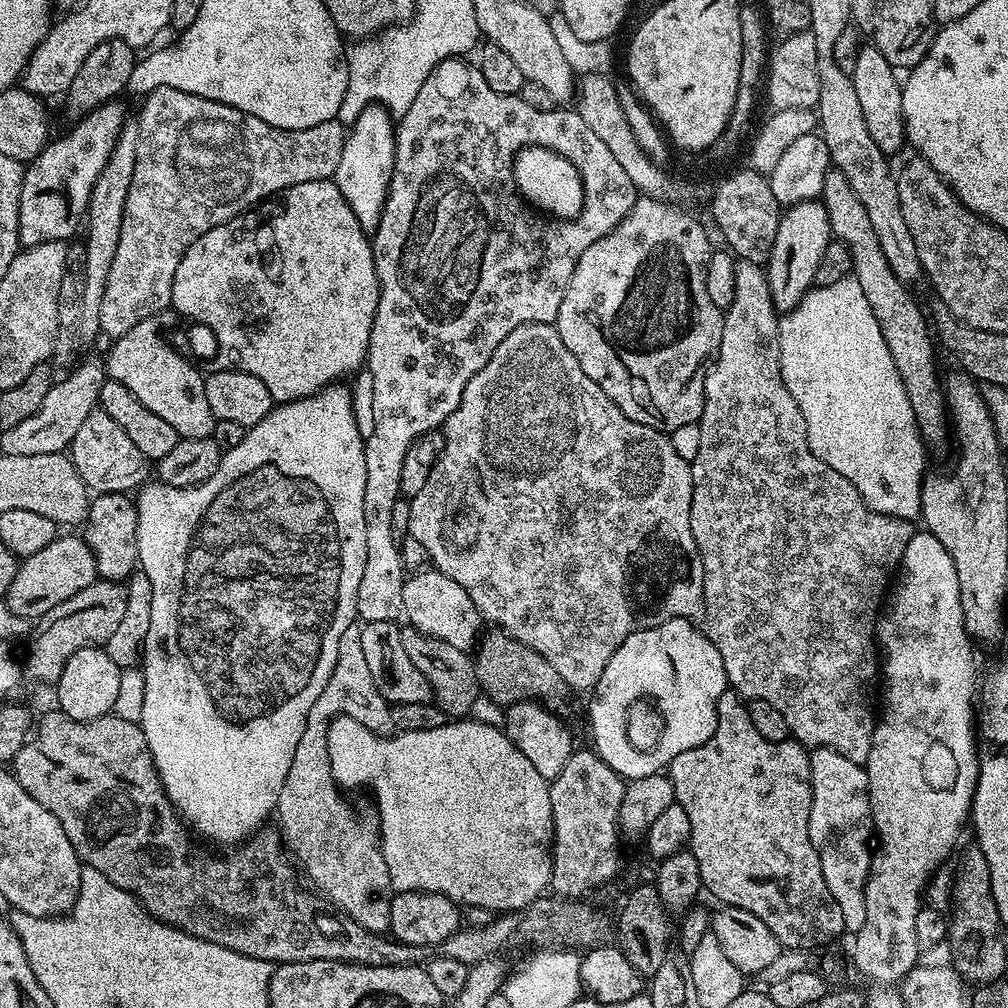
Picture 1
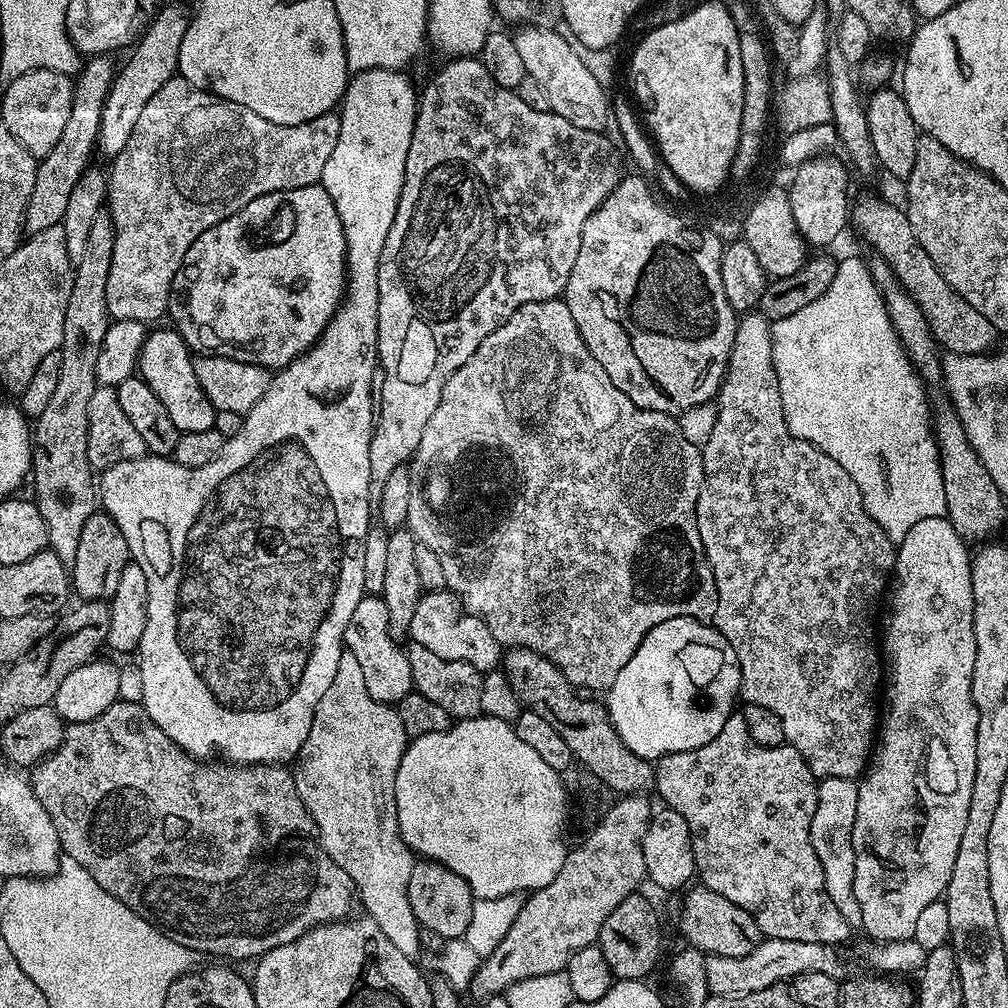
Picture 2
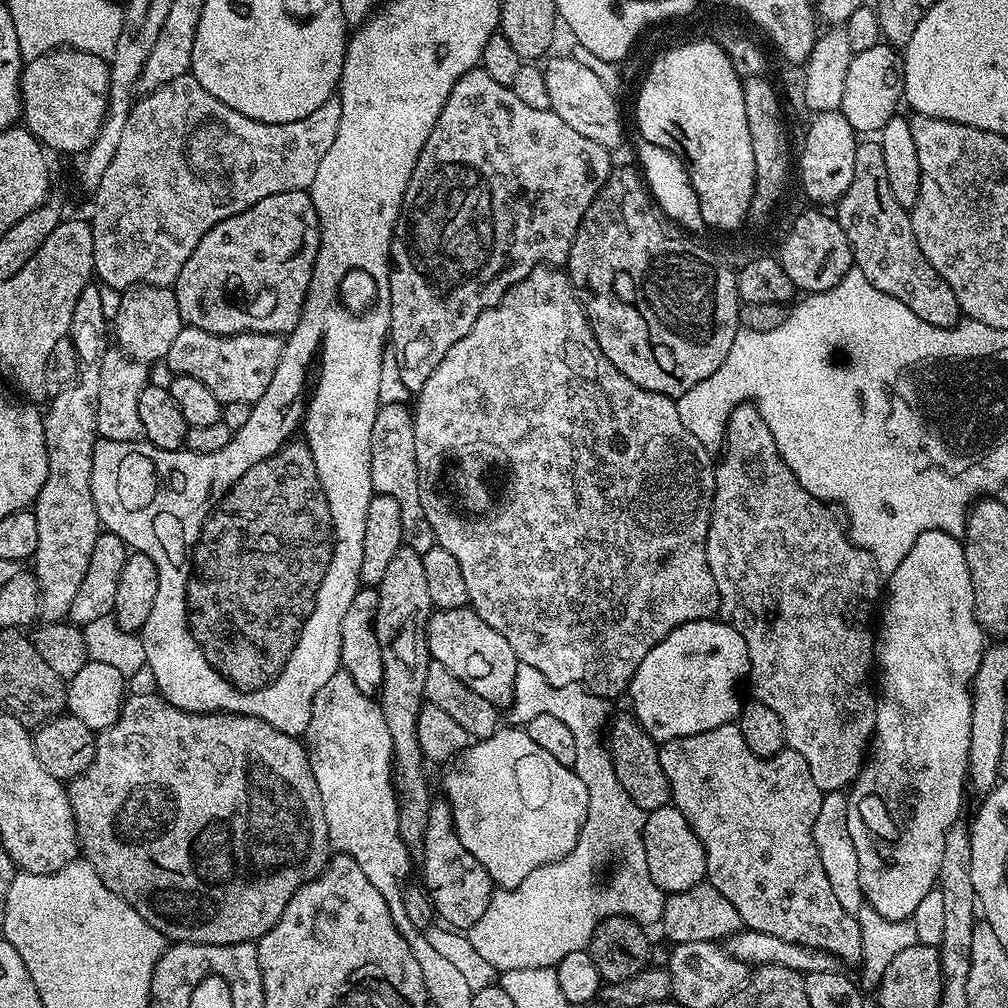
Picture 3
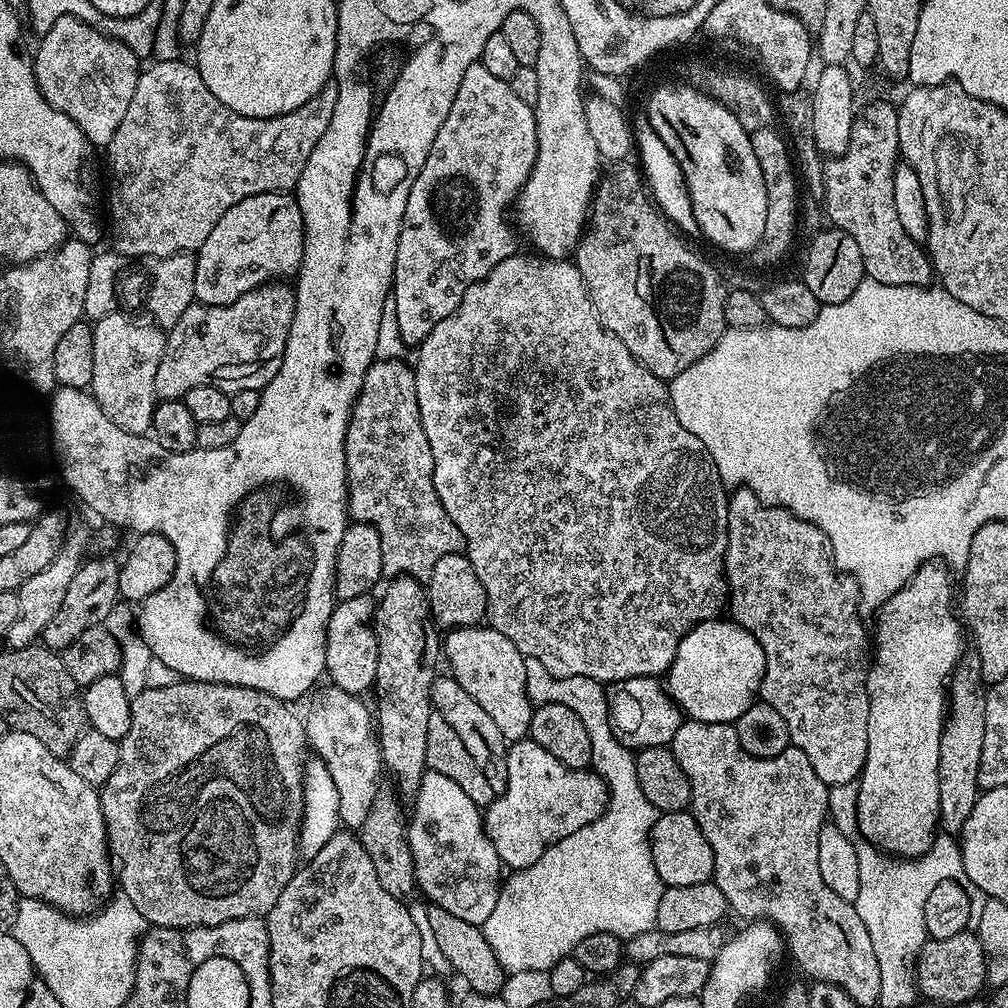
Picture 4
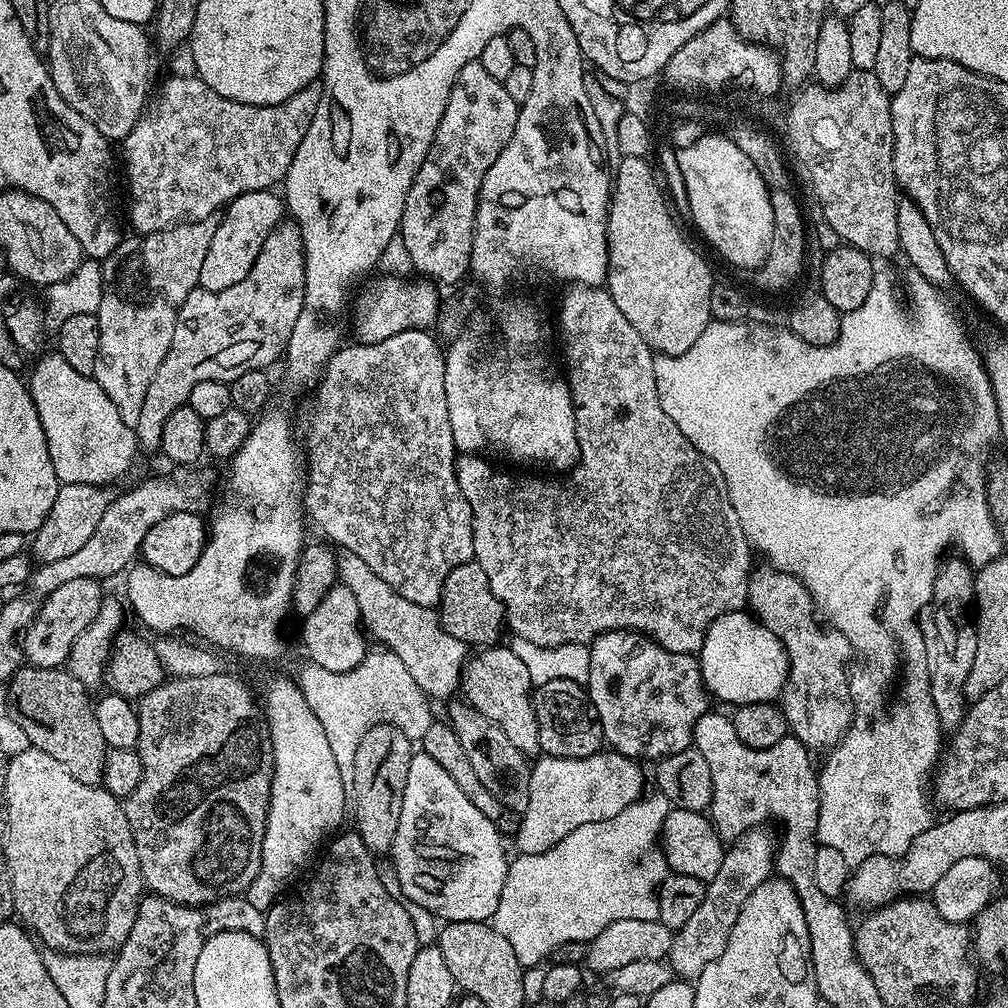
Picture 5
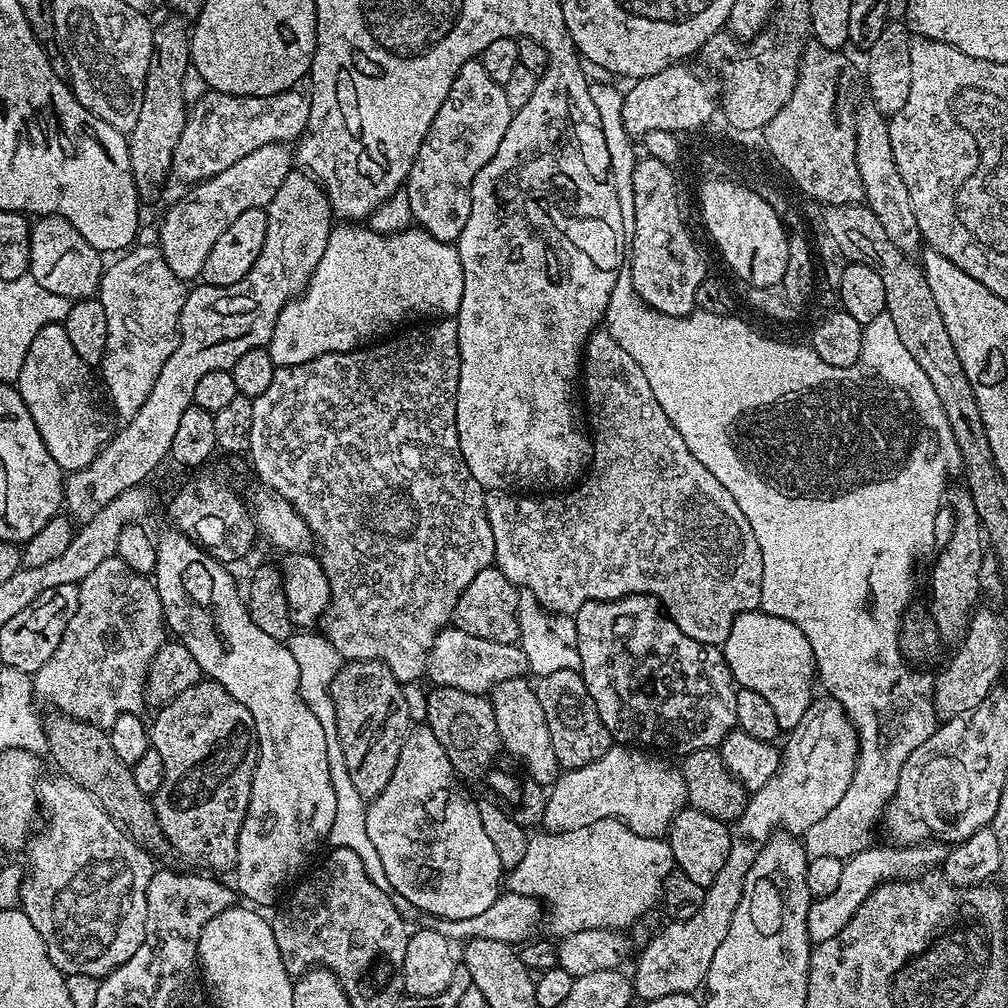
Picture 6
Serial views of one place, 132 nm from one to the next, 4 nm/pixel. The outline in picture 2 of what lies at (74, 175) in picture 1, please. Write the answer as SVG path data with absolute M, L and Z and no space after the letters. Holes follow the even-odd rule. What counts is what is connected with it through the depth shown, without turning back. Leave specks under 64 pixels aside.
M180 4L166 5L149 22L144 37L142 32L134 47L127 53L128 61L117 71L102 110L98 148L108 158L115 158L122 146L126 146L130 134L134 134L134 126L142 115L146 102L150 102L150 98L154 98L154 94L158 94L158 90L162 90L162 86L166 86L166 82L170 82L177 75L178 50L182 50L182 38L186 38L189 19L189 9L184 9Z

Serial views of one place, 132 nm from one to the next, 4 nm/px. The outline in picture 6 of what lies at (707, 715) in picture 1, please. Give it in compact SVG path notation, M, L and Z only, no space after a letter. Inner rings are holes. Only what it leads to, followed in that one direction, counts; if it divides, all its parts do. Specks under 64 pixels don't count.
M759 610L742 614L738 618L734 618L734 626L730 626L730 634L726 638L726 642L722 645L722 651L730 668L732 679L736 681L739 687L745 688L746 690L754 690L754 694L762 694L762 698L766 698L766 702L770 702L770 707L772 707L774 714L778 718L778 726L782 730L790 730L794 726L798 726L798 722L802 722L802 714L806 714L806 710L814 699L814 693L812 693L812 680L814 684L814 677L816 676L816 659L810 650L810 642L806 642L806 634L802 634L802 630L798 630L798 626L794 626L794 622L786 622L786 618L771 616Z

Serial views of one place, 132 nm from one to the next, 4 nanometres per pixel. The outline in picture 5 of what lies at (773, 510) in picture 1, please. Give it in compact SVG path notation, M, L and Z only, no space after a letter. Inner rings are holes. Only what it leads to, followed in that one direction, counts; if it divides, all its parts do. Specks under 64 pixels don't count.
M771 566L763 567L757 567L753 571L748 587L747 607L756 619L766 626L766 630L770 630L783 642L788 655L788 677L784 683L784 691L778 697L779 707L784 709L791 735L797 736L810 750L831 750L843 740L852 727L852 695L848 685L848 659L853 659L854 656L852 644L835 628L821 623L816 606L812 603L812 595L797 576L791 576L789 572L779 572Z

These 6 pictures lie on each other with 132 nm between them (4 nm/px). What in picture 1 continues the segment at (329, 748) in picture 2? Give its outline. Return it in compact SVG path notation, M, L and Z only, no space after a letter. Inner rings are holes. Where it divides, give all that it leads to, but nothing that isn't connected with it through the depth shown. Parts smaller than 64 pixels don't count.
M353 622L342 638L338 638L338 658L334 662L330 682L326 682L326 690L318 694L318 702L310 706L306 730L302 730L302 739L294 749L290 771L286 774L286 782L282 782L282 794L278 794L274 820L280 823L278 831L285 849L300 859L309 882L313 884L311 887L329 905L332 903L334 907L341 908L347 919L358 922L358 926L367 932L384 934L392 923L390 897L394 889L380 849L378 820L375 815L359 820L348 809L347 802L340 800L341 793L332 779L326 754L328 724L337 716L354 718L377 734L387 733L392 728L392 709L382 694L378 694L378 686L374 686L374 678L362 650L360 629L361 625Z

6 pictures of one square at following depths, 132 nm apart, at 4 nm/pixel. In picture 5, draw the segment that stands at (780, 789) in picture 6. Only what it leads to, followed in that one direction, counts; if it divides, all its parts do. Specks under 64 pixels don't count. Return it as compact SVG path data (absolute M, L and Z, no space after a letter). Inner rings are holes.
M753 826L736 839L725 851L718 874L707 881L702 906L698 906L697 912L686 921L686 926L675 929L666 963L679 979L695 982L702 970L720 957L722 950L726 950L726 942L730 942L730 930L734 930L734 922L738 922L746 898L750 898L750 894L773 875L778 840L768 830L764 826Z

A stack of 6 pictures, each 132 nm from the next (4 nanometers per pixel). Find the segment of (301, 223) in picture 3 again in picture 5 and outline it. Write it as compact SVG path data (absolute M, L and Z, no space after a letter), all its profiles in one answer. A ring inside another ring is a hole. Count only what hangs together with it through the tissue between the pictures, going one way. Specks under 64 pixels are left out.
M272 190L247 192L231 200L219 217L214 238L210 238L210 250L206 250L206 262L202 262L200 287L208 292L221 292L237 282L242 282L242 278L250 274L254 258L258 258L262 250L262 242L270 238L270 234L282 223L285 216L286 205Z

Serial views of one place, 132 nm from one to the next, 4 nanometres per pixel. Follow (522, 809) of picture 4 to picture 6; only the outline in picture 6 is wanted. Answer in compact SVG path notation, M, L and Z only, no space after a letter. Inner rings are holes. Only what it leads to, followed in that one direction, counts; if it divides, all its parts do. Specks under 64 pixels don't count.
M612 746L606 754L602 754L602 758L590 762L590 766L561 771L546 792L548 801L542 821L543 827L549 832L569 832L582 830L582 826L590 826L590 822L620 820L630 830L643 836L663 837L671 826L673 818L680 813L681 808L685 807L688 795L684 776L679 767L675 763L667 764L656 756L659 755L636 746Z

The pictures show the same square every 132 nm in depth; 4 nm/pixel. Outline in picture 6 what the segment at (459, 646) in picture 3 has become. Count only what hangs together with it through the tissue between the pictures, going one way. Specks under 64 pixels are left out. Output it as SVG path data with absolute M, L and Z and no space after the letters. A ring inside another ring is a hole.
M515 676L506 682L498 682L490 693L494 722L498 726L500 742L505 753L509 752L516 760L524 763L527 779L541 786L550 786L556 781L562 769L558 758L554 758L554 746L550 742L550 730L546 726L546 714L542 714L542 702L538 702L538 694L531 683L527 684L524 676Z

